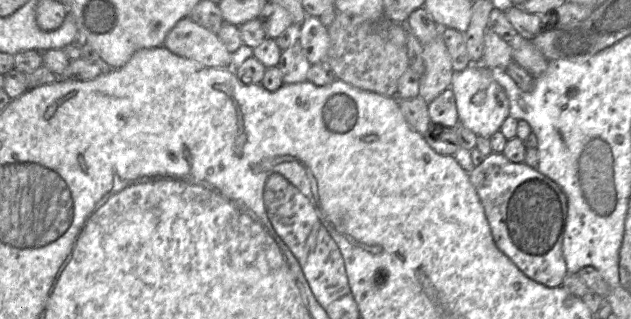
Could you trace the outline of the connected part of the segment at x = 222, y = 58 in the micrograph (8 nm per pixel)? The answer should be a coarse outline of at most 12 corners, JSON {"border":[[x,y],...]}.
{"border":[[188,17],[162,46],[206,67],[230,67],[218,36]]}

